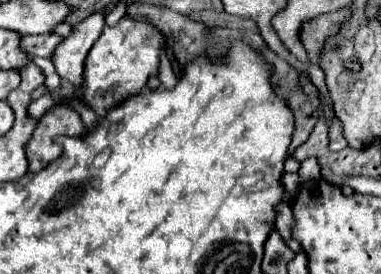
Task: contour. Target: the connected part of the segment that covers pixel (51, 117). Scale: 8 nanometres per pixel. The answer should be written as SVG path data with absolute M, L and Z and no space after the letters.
M57 105L39 119L31 141L27 143L29 171L37 173L45 169L51 161L61 157L63 149L57 137L85 137L87 127L83 125L79 113L71 107Z

